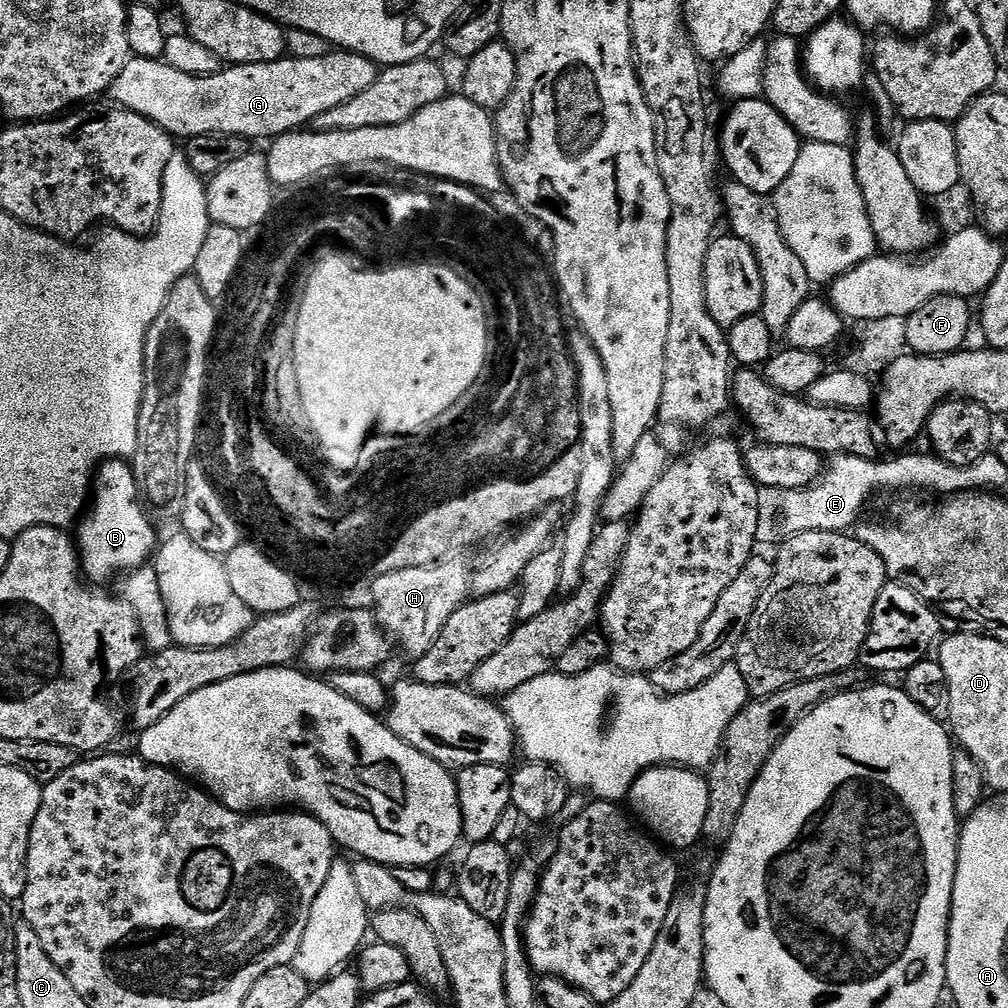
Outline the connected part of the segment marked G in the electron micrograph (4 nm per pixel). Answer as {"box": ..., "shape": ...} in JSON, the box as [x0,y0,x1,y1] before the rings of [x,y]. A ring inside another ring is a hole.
{"box":[110,50,378,142],"shape":[[[343,50],[329,51],[322,58],[281,58],[265,64],[233,64],[212,76],[191,76],[182,74],[182,70],[174,70],[174,66],[165,64],[163,59],[142,60],[129,59],[128,64],[114,78],[110,87],[110,95],[121,108],[134,114],[142,114],[150,122],[154,122],[162,130],[166,130],[173,138],[191,138],[196,136],[240,136],[249,142],[267,141],[303,129],[311,125],[326,110],[334,110],[334,106],[342,106],[350,102],[378,75],[378,65],[356,52]]]}

